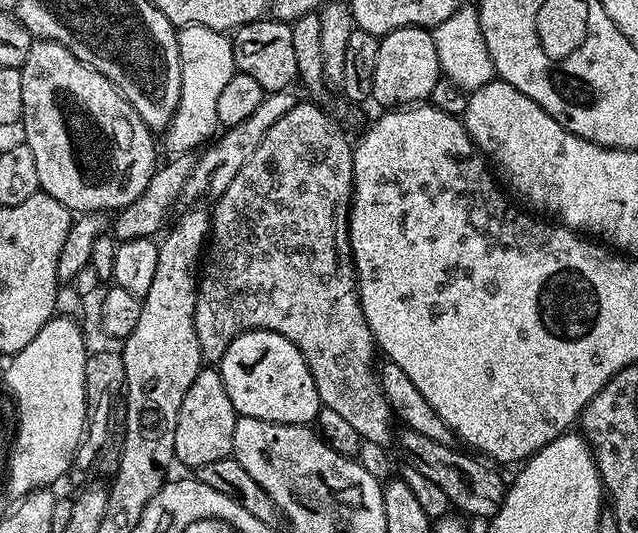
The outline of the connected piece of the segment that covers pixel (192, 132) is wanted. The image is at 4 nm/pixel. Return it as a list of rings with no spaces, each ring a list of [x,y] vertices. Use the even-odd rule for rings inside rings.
[[[184,25],[178,30],[179,58],[183,64],[183,90],[179,110],[165,130],[168,154],[191,153],[206,146],[220,128],[217,119],[217,98],[236,75],[231,37],[222,29],[210,29],[200,25]]]

